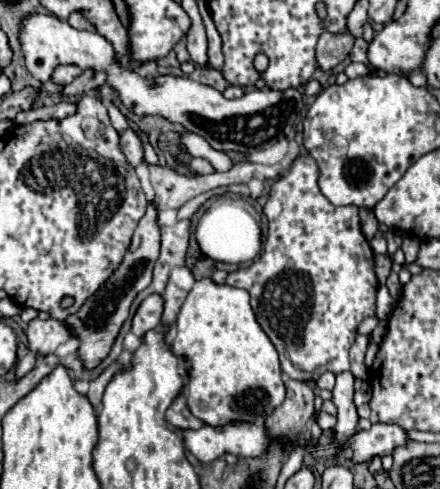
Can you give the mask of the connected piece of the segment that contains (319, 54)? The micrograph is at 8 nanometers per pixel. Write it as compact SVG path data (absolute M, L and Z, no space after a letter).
M322 34L318 48L316 48L316 62L320 70L332 70L334 66L338 66L352 50L354 44L354 36L352 34Z

